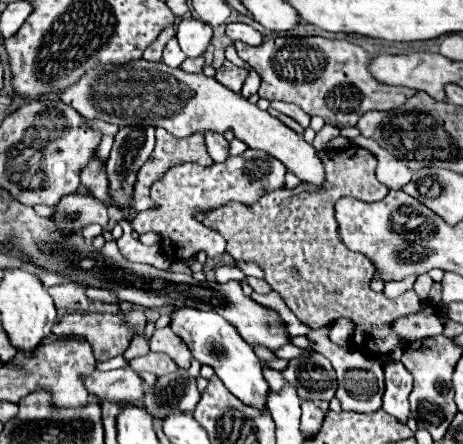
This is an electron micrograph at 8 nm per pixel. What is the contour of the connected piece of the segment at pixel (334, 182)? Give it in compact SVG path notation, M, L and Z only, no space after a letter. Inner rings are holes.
M356 144L344 150L320 150L318 158L326 170L326 180L320 188L302 182L292 190L278 188L266 192L248 206L230 202L208 212L196 212L196 218L226 238L226 252L234 260L258 262L266 272L266 282L282 296L302 324L318 330L340 318L348 318L354 330L362 330L366 340L376 342L380 356L392 354L404 344L404 340L392 332L394 320L420 312L422 298L414 290L394 300L388 300L382 292L372 292L370 280L376 274L374 264L360 252L346 248L340 240L336 220L330 220L330 216L334 216L334 200L354 196L362 202L378 202L386 198L388 188L374 176L374 154Z

